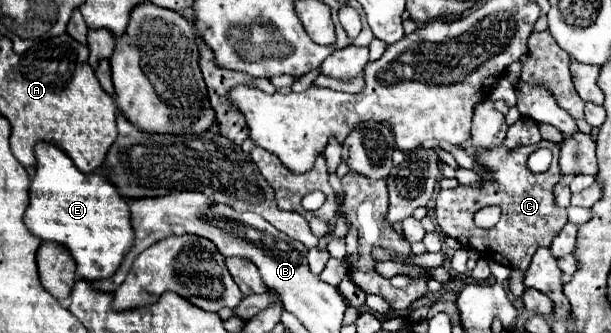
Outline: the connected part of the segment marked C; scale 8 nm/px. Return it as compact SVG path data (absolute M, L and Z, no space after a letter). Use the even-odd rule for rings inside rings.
M540 140L530 146L516 146L508 150L504 144L494 146L494 150L470 150L464 148L480 166L486 168L488 176L482 178L480 186L458 184L450 190L440 190L436 196L436 222L446 236L458 240L464 248L474 248L482 258L496 260L508 268L526 270L534 252L540 246L550 246L552 238L566 224L566 210L556 208L552 188L562 180L558 166L558 144ZM538 148L548 148L552 152L552 164L542 174L532 174L526 168L526 158ZM486 204L498 204L502 208L502 218L494 228L478 228L474 224L474 212Z

